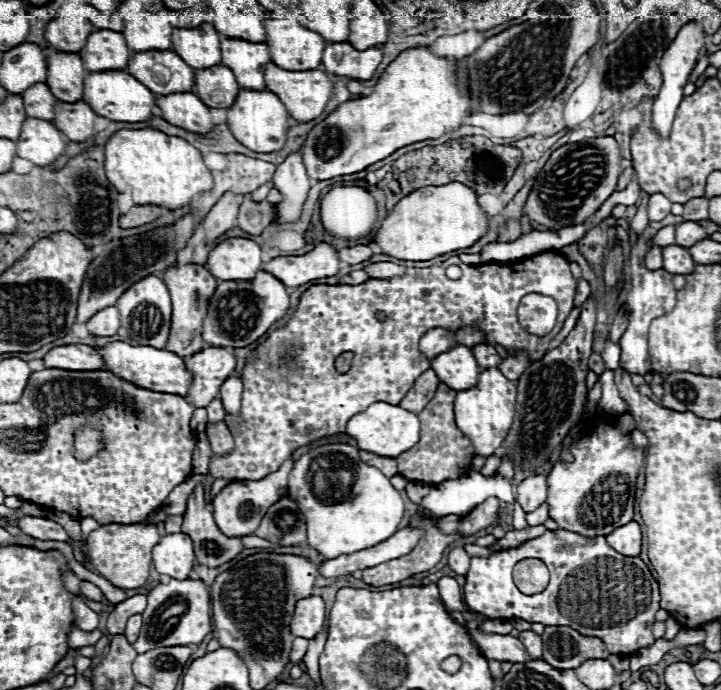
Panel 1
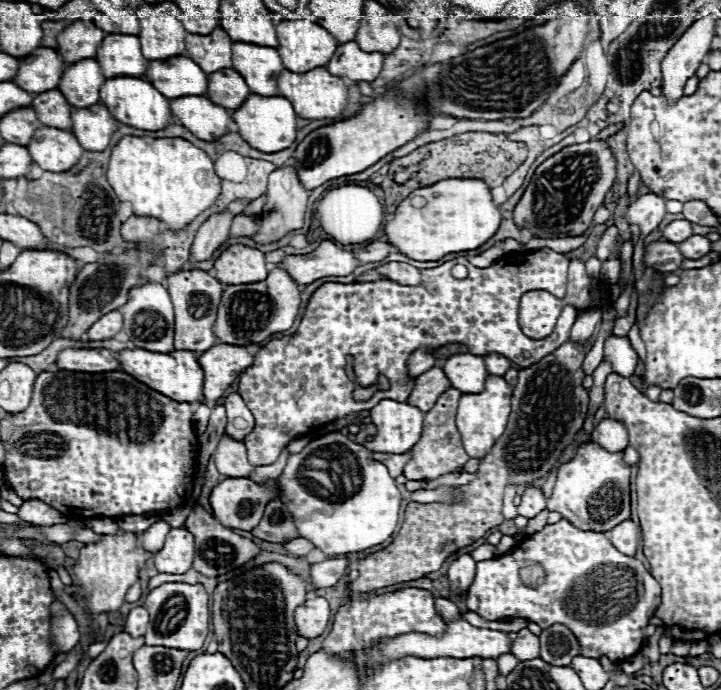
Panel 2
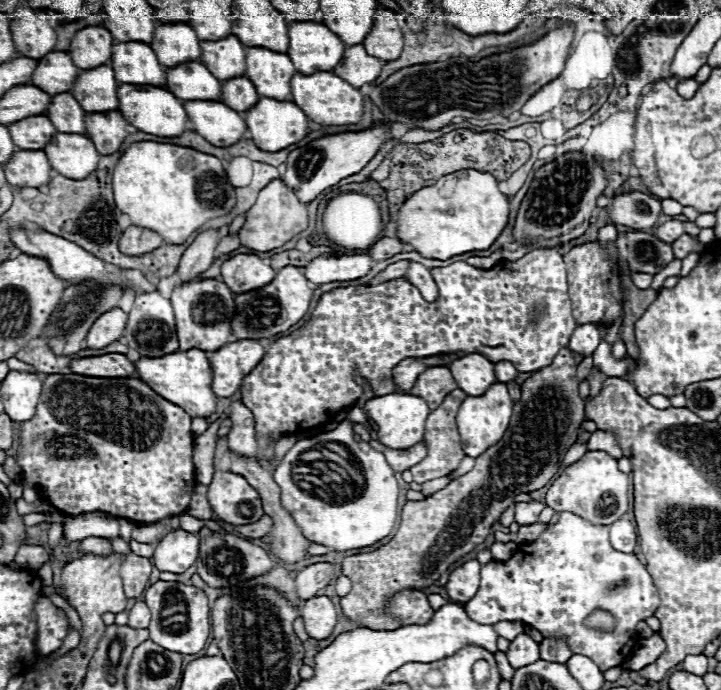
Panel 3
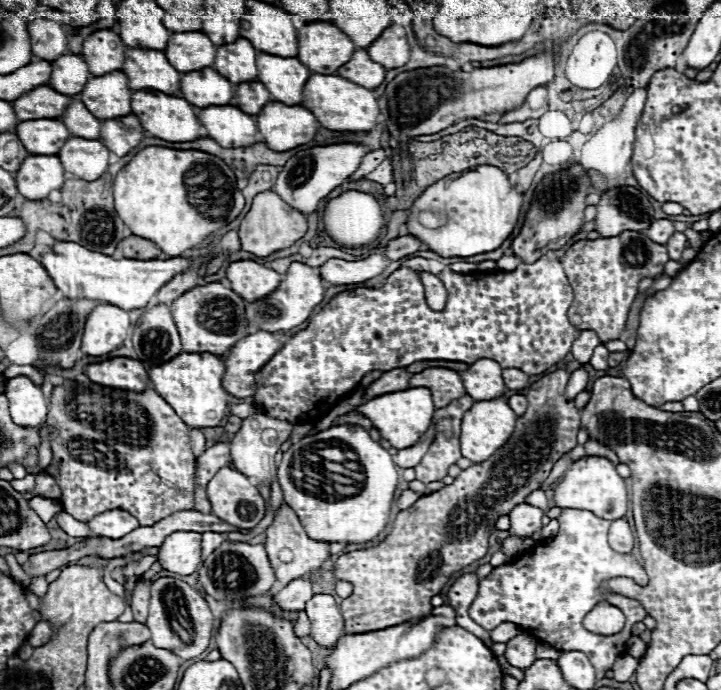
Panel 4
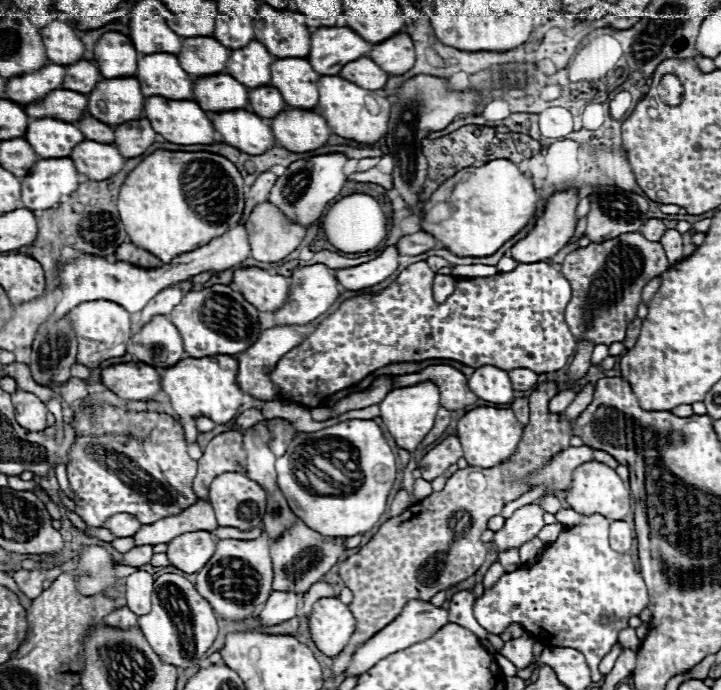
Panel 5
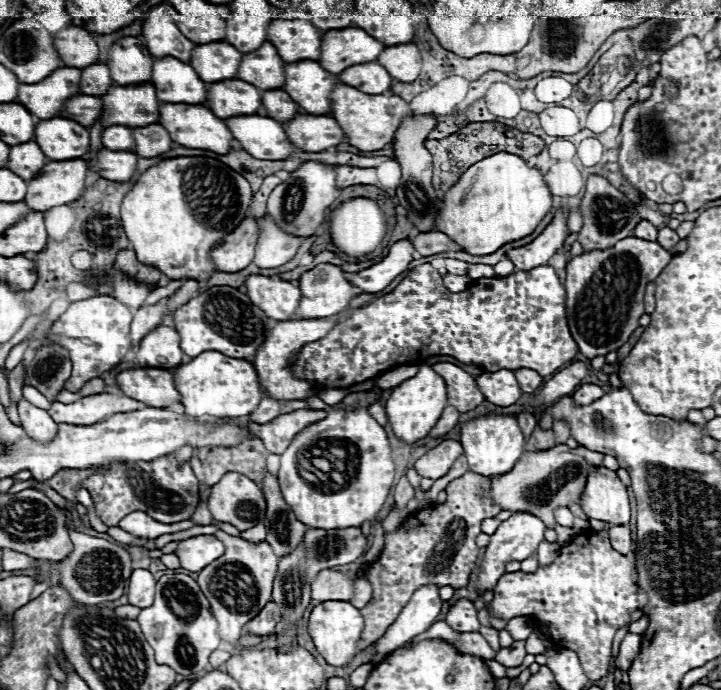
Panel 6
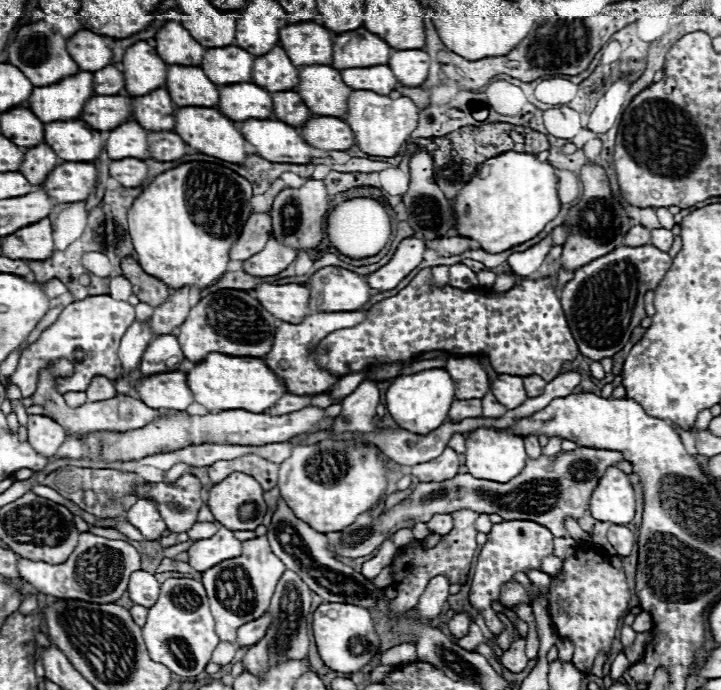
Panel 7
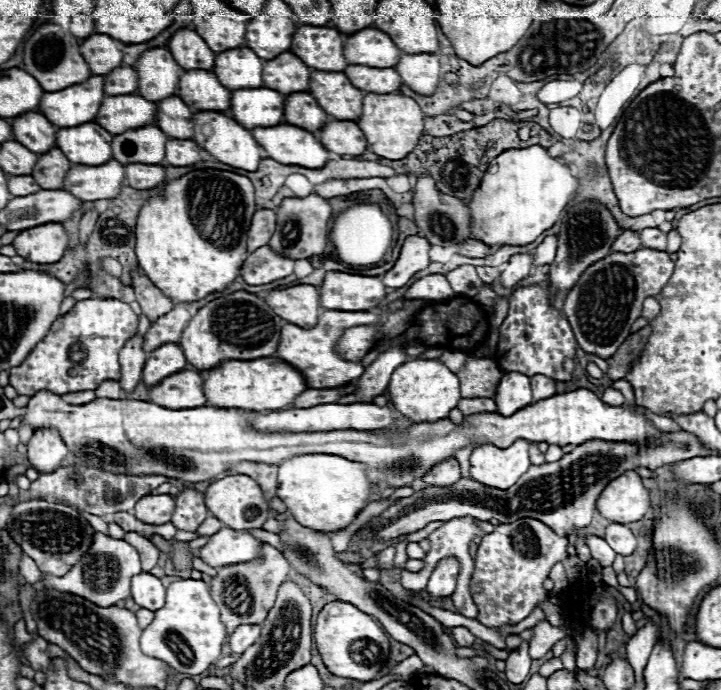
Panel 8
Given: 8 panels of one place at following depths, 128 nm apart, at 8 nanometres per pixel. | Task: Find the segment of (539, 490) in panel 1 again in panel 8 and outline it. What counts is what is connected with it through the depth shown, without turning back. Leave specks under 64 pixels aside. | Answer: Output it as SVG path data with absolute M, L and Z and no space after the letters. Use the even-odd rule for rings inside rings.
M532 518L498 524L494 532L482 536L470 582L472 598L478 606L478 620L488 628L500 628L504 624L518 624L530 616L538 602L548 598L542 582L548 578L550 568L566 558L566 546L568 538L554 534L546 524Z

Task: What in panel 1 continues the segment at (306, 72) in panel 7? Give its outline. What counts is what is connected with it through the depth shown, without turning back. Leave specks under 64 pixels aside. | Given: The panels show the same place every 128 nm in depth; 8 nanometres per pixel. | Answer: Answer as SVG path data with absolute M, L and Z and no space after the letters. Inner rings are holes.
M222 38L220 54L222 54L222 64L234 72L234 76L242 88L264 90L262 66L270 62L268 46L264 42Z

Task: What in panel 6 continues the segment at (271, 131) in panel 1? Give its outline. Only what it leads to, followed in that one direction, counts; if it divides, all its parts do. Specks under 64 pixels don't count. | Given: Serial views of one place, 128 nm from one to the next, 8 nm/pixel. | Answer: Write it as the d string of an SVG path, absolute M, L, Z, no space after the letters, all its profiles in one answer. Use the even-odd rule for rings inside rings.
M296 114L284 122L284 132L288 132L288 140L304 152L322 152L344 140L344 132L332 116Z

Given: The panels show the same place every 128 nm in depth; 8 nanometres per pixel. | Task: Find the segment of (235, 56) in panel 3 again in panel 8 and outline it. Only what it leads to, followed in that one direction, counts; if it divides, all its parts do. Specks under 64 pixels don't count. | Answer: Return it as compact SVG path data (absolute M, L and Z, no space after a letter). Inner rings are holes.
M282 52L264 62L262 82L266 88L278 90L282 94L306 92L310 86L310 68L292 52Z

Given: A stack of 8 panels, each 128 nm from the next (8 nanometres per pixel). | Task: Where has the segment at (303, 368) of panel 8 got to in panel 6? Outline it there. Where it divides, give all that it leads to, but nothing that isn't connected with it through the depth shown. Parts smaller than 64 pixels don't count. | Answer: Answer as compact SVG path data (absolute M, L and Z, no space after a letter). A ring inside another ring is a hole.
M330 318L278 322L268 332L268 338L264 340L264 344L256 350L256 354L252 358L252 366L254 366L256 374L258 374L258 382L260 382L262 392L266 396L276 396L276 400L306 400L306 398L314 396L318 390L310 382L294 378L294 374L290 370L290 360L292 360L294 352L298 352L304 344L324 338L334 328L334 324L336 324L336 320Z

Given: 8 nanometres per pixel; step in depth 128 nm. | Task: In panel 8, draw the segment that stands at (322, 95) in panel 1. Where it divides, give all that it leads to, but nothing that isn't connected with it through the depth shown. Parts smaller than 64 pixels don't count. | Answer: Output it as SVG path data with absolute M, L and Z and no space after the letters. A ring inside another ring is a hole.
M368 92L362 100L362 114L356 120L356 124L360 124L360 130L368 140L370 152L388 160L402 160L404 156L408 156L408 152L412 152L412 148L418 144L422 136L424 114L420 106L408 96Z

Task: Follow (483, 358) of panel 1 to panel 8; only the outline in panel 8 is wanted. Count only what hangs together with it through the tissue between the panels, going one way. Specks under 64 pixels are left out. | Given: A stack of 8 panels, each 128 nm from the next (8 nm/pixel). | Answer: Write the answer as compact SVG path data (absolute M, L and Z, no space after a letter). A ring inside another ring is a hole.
M536 374L530 378L530 384L532 384L532 396L534 400L544 400L544 398L550 398L556 394L556 380L548 378L548 376L542 376L542 374Z

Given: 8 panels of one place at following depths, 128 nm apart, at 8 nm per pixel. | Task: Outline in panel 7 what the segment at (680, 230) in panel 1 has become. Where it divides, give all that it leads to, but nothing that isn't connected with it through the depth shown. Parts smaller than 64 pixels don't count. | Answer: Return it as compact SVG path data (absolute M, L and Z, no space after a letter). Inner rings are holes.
M634 226L628 230L624 244L628 246L644 246L650 242L650 230L646 226Z

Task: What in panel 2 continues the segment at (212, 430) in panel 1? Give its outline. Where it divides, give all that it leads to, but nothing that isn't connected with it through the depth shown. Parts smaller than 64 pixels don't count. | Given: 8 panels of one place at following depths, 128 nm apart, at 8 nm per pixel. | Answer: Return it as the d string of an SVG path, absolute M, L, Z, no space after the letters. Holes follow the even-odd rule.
M224 434L218 442L214 450L214 462L218 466L218 472L230 478L244 478L254 470L254 466L246 458L244 444L232 440L228 434Z

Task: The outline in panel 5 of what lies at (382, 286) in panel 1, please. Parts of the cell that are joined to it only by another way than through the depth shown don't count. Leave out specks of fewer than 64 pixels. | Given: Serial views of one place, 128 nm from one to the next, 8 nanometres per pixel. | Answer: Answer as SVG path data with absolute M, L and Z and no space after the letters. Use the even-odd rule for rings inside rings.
M425 261L416 262L402 270L398 278L380 294L360 294L344 300L336 312L326 316L308 338L304 338L296 348L292 348L292 352L288 352L288 356L280 358L280 364L276 364L272 384L280 388L280 400L316 408L320 406L320 398L358 384L370 372L388 364L446 358L472 368L490 364L506 372L512 368L528 368L542 374L564 368L568 358L574 354L578 340L570 334L564 322L564 308L570 302L572 288L558 268L546 262L518 264L516 270L508 274L496 274L490 278L458 278L454 294L448 296L444 304L434 302L434 276Z

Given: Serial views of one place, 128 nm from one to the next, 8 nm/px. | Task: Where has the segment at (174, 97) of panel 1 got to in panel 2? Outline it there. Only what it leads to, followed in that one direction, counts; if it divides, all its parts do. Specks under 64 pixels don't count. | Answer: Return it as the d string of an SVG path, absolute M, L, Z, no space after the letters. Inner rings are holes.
M204 96L174 98L170 100L170 112L196 138L208 140L208 142L222 138L228 132L226 124L232 120L222 106L214 106Z

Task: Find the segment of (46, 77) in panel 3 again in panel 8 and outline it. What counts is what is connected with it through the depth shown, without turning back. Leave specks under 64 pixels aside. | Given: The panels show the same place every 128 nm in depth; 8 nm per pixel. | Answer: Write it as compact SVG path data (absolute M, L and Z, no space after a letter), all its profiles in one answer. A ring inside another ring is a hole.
M116 68L116 72L108 72L104 76L104 94L106 96L120 96L120 94L132 94L138 88L138 76L136 72L126 68Z

